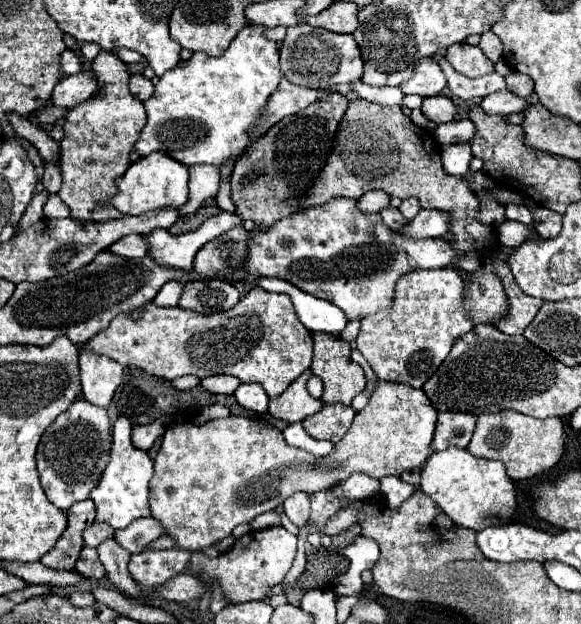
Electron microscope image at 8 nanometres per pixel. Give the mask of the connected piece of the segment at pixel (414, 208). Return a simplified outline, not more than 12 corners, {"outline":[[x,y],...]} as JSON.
{"outline":[[415,198],[401,202],[399,210],[405,220],[413,220],[421,210]]}

